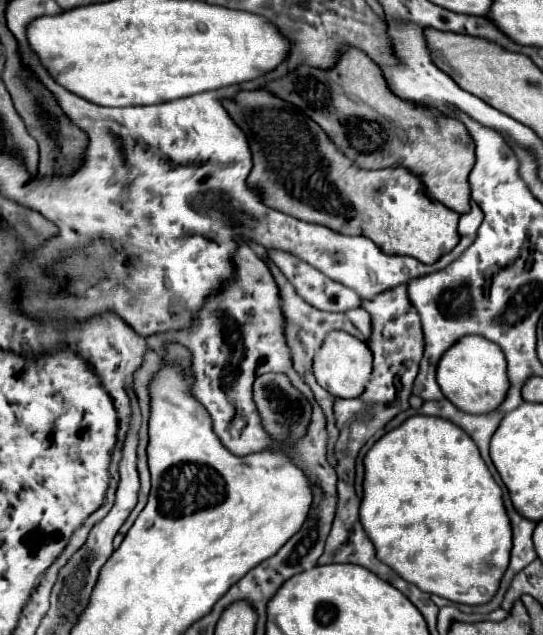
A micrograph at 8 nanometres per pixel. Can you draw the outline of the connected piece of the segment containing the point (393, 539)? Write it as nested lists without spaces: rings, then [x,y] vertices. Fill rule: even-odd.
[[[411,416],[407,418],[399,428],[387,432],[379,442],[375,442],[375,446],[367,452],[365,456],[365,482],[363,482],[363,502],[361,502],[361,526],[367,532],[367,536],[371,538],[371,542],[375,544],[377,550],[377,558],[387,564],[389,568],[393,568],[403,580],[415,584],[417,588],[429,592],[429,594],[437,594],[441,598],[447,598],[451,602],[457,604],[469,604],[469,606],[477,606],[477,604],[487,604],[495,592],[499,590],[499,582],[509,566],[509,550],[511,550],[511,526],[509,526],[509,518],[505,514],[503,502],[501,502],[501,488],[497,486],[497,482],[493,480],[491,472],[487,470],[475,442],[459,428],[453,426],[453,422],[445,422],[443,418],[433,418],[433,416]]]

